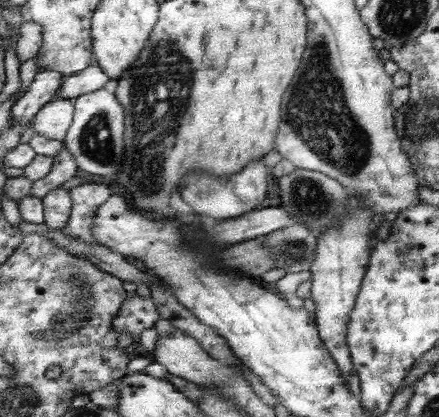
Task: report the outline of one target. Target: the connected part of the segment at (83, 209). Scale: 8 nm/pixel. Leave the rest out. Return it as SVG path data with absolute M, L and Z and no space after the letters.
M87 183L71 188L69 195L72 199L70 220L60 230L69 237L85 240L87 243L99 243L92 226L96 211L112 196L112 191L102 184Z

